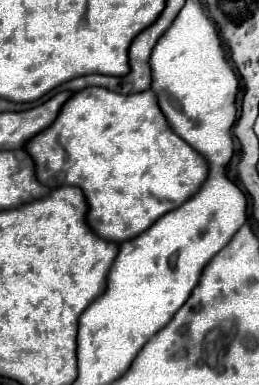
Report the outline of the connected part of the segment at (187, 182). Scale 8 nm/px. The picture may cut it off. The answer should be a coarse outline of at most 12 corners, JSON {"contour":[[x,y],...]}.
{"contour":[[75,91],[25,143],[123,243],[199,191],[207,161],[151,91]]}

